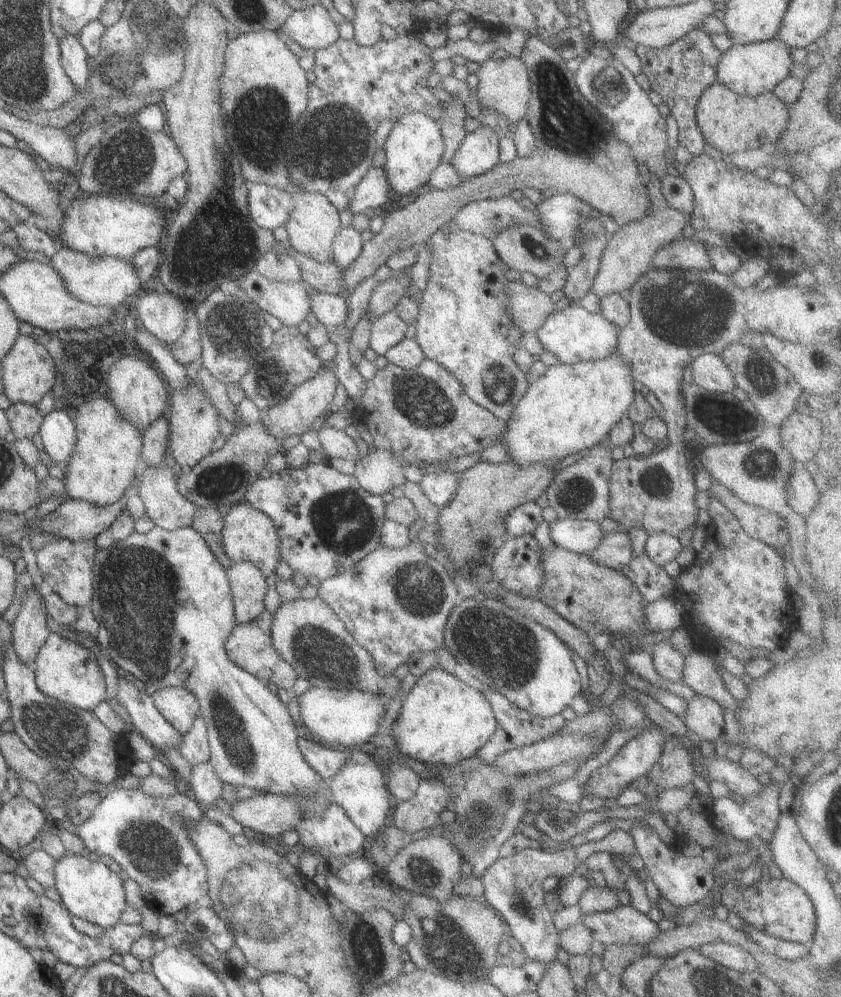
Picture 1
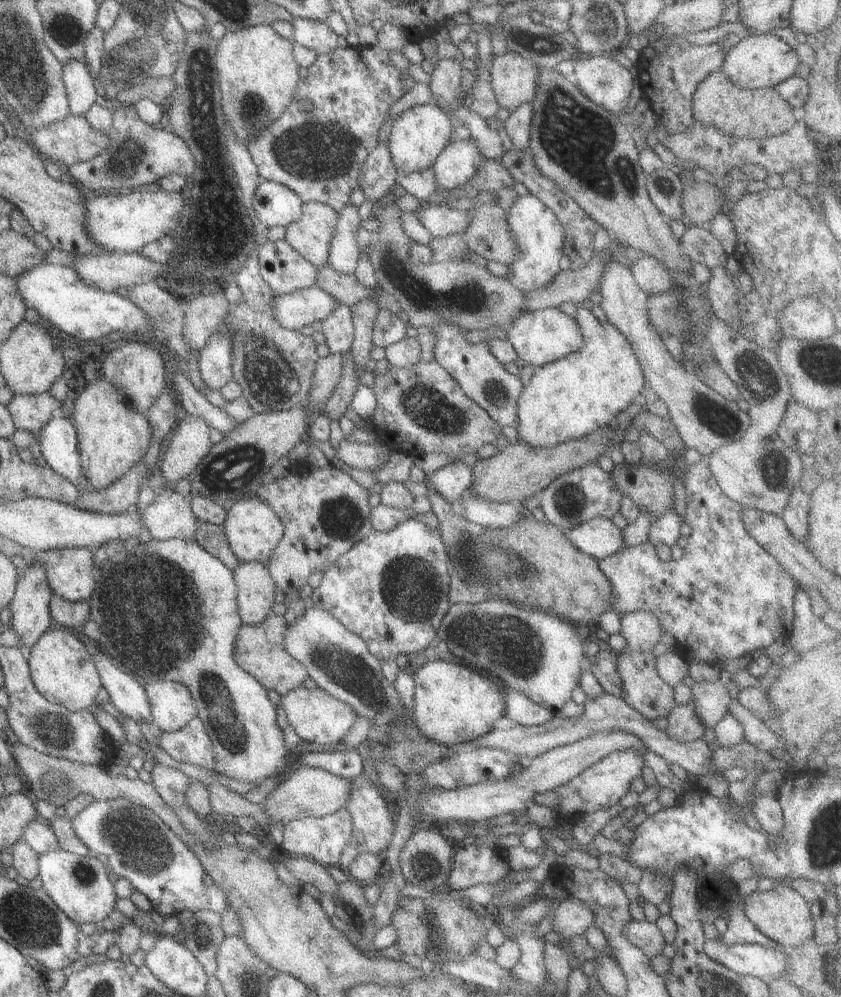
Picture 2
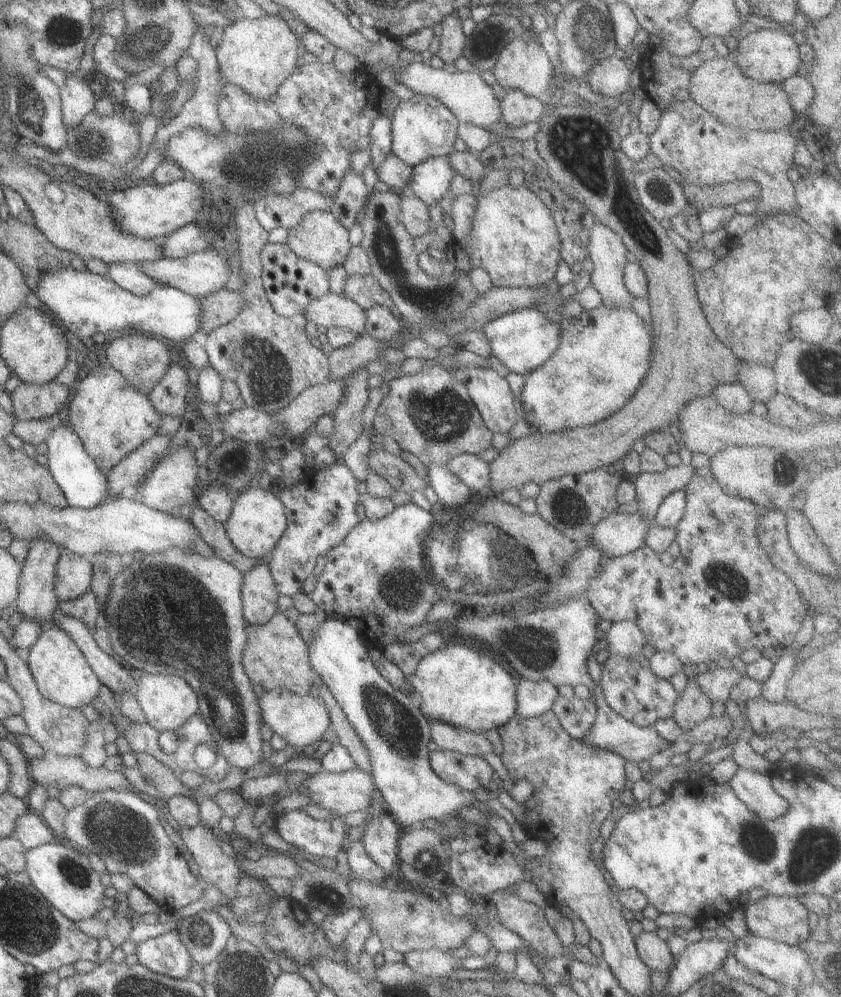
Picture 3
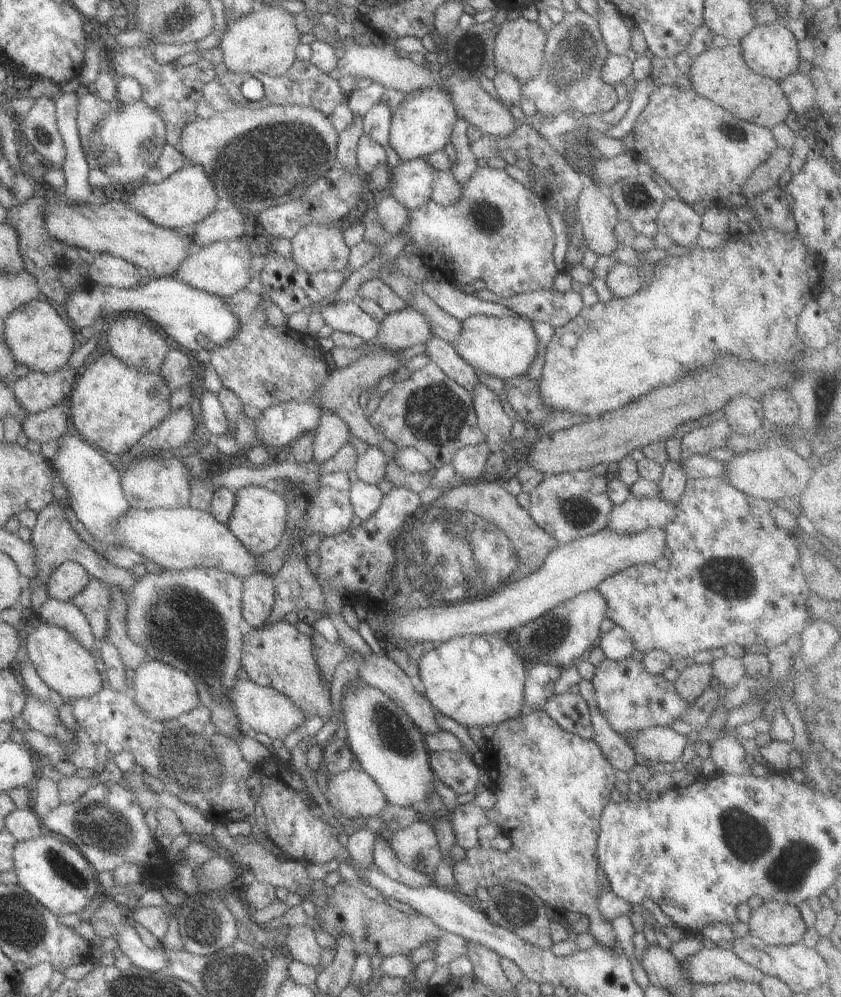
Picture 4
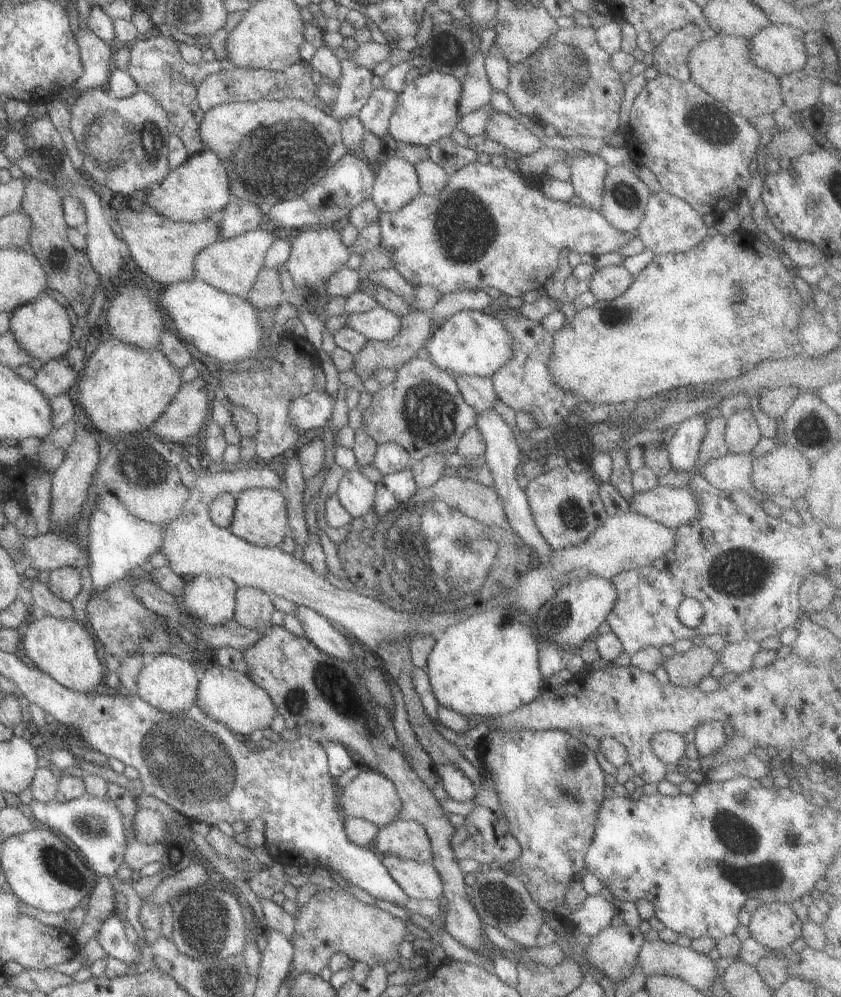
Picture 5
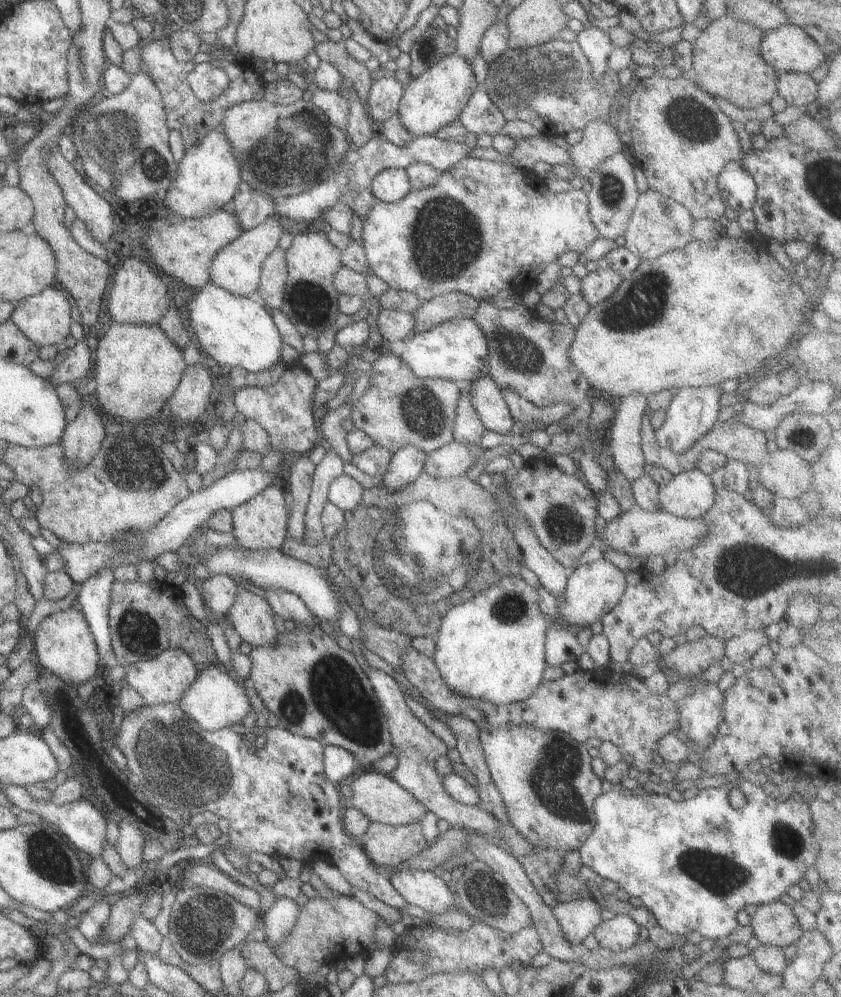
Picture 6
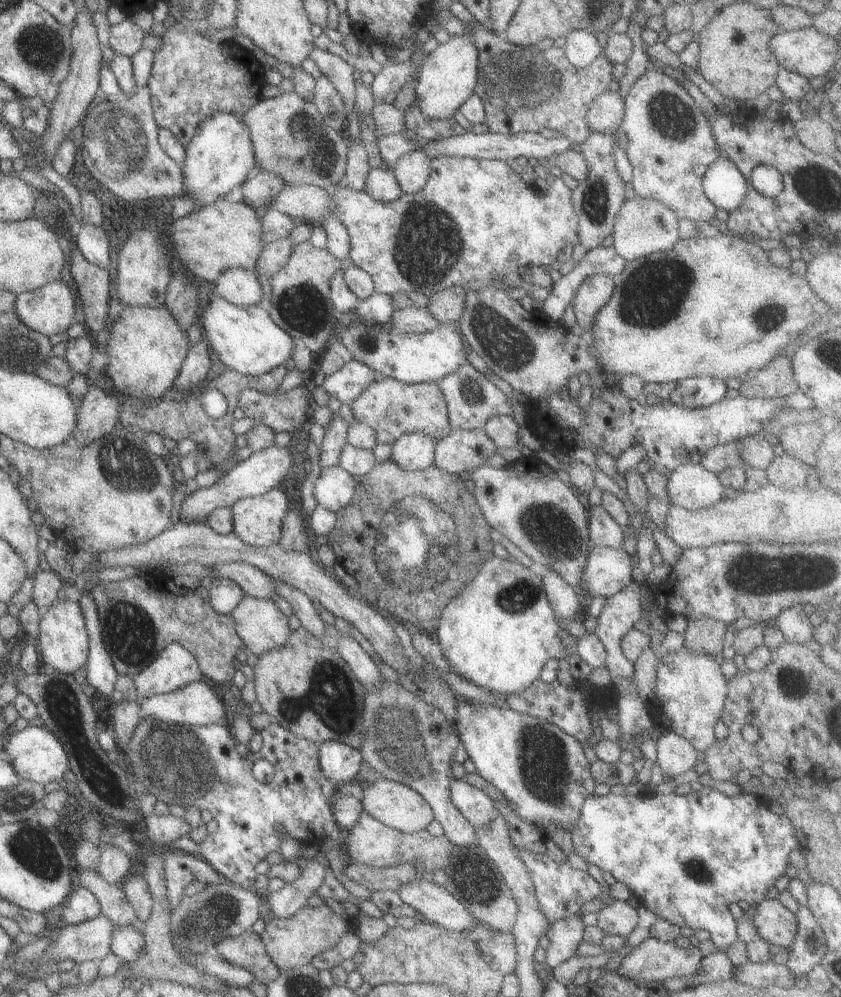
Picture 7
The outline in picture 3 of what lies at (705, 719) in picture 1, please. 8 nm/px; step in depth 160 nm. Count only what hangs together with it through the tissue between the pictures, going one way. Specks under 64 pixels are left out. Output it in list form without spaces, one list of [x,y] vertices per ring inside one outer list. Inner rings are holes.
[[[731,666],[728,668],[715,667],[713,670],[702,668],[701,672],[695,676],[697,688],[707,696],[710,701],[719,700],[726,702],[728,700],[729,690],[739,682],[741,676],[737,668]]]

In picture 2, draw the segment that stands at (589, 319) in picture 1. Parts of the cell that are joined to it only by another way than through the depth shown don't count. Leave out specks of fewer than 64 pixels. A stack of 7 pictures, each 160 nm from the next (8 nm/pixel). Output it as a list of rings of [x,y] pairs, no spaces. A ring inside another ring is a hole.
[[[557,307],[525,311],[515,320],[511,320],[511,324],[503,331],[506,334],[505,340],[515,350],[516,360],[521,365],[528,365],[533,369],[559,360],[569,352],[575,352],[583,344],[583,338],[581,338],[581,332],[579,332],[575,320],[560,312]]]

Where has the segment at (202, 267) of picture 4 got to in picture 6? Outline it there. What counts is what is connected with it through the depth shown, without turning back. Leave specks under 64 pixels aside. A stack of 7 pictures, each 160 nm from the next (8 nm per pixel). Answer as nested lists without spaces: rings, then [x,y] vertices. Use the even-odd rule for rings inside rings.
[[[273,215],[261,224],[241,231],[236,239],[222,246],[208,264],[208,282],[234,295],[253,297],[258,285],[260,266],[267,255],[278,246],[282,235],[281,226]]]

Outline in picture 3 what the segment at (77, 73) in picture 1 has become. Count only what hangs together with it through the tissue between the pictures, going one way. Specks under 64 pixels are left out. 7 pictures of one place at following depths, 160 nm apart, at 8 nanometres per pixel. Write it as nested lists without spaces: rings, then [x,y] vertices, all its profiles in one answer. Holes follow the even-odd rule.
[[[51,67],[45,74],[58,88],[61,122],[64,129],[77,126],[83,116],[94,108],[95,96],[93,95],[98,84],[91,78],[83,80],[75,73],[65,74]]]

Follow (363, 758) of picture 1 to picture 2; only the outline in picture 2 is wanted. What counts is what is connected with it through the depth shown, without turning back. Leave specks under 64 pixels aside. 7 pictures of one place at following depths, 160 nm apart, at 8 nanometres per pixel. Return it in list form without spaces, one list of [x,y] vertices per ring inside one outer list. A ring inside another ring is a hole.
[[[361,773],[357,778],[351,779],[349,798],[345,802],[344,810],[349,814],[352,825],[351,839],[345,844],[343,851],[335,866],[345,871],[351,860],[360,853],[371,853],[381,856],[389,846],[393,834],[393,820],[388,806],[387,795],[376,789],[365,774]]]

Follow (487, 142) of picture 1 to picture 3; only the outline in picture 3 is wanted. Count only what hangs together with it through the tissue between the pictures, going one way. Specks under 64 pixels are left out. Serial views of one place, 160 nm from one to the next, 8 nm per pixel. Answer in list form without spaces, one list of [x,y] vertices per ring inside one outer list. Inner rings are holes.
[[[445,155],[429,158],[411,167],[411,180],[405,186],[406,193],[429,207],[447,193],[453,174],[455,172]]]

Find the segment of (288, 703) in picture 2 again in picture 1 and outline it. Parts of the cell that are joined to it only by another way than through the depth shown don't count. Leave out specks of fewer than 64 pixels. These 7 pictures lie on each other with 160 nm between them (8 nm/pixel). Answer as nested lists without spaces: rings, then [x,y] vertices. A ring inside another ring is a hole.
[[[309,687],[296,697],[301,732],[326,747],[344,746],[356,749],[358,745],[368,742],[377,732],[377,726],[387,709],[387,699],[382,694],[359,690]]]

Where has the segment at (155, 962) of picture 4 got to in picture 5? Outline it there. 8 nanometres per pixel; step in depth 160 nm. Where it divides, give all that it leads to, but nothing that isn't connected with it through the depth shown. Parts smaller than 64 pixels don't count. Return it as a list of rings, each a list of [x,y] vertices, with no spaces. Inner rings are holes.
[[[116,916],[105,918],[93,938],[101,946],[106,957],[125,962],[132,970],[139,969],[140,950],[127,942],[124,924]]]

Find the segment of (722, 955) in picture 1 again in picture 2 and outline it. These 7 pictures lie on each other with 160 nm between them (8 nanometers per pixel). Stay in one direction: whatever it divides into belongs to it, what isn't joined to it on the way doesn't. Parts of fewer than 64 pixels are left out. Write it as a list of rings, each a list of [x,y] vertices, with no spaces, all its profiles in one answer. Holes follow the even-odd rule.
[[[719,938],[705,939],[701,949],[711,960],[740,975],[764,980],[784,975],[787,955],[777,949],[753,943],[724,945]]]

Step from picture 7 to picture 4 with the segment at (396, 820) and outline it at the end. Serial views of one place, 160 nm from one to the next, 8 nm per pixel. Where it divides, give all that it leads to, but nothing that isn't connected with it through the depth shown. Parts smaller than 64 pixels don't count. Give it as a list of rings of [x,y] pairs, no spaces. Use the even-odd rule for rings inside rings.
[[[349,768],[344,772],[335,774],[335,776],[328,776],[323,797],[325,797],[325,801],[327,801],[334,813],[339,813],[349,818],[375,816],[386,805],[389,806],[387,798],[379,790],[379,786],[362,769],[351,770]]]

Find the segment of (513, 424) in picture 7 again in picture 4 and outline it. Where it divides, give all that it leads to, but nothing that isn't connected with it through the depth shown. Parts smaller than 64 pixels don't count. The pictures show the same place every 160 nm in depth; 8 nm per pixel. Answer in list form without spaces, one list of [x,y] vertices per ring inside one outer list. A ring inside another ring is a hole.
[[[431,337],[424,344],[424,355],[429,357],[449,380],[453,380],[457,386],[471,394],[479,382],[473,368],[467,366],[445,340]]]

